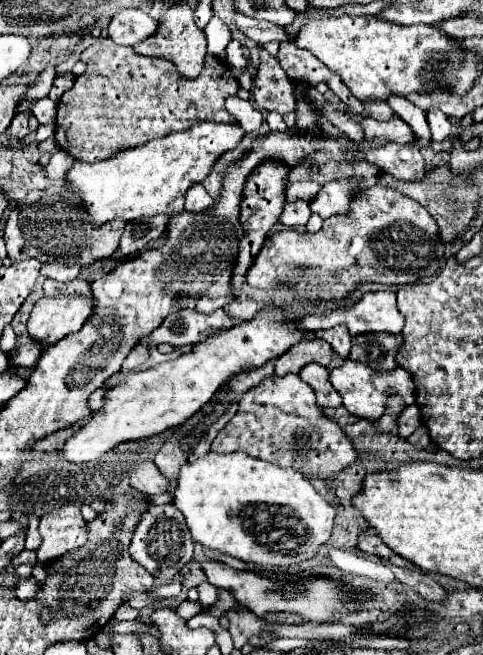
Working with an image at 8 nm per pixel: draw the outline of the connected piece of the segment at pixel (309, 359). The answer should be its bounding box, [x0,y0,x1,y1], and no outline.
[276,339,332,375]

